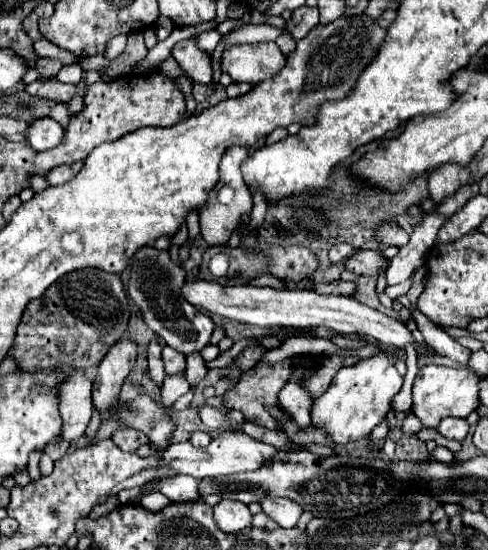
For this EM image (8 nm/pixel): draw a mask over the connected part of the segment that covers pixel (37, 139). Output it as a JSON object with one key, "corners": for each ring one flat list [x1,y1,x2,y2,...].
{"corners":[[45,117,45,119,33,121,33,123,29,125,29,131,25,133,25,137,27,137,29,145,31,145,35,151,39,151,39,149,51,149,51,147,63,143,65,129,63,129,57,121]]}

